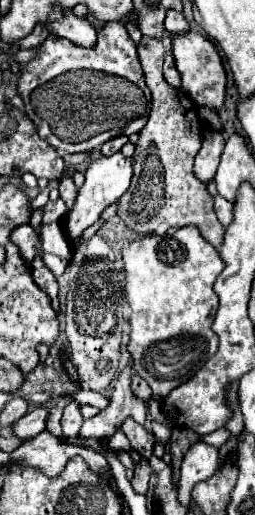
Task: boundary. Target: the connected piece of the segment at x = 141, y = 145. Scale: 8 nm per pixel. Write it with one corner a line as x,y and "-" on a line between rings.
142,38
138,46
138,56
142,62
146,84
152,92
152,110
148,116
148,124
142,130
142,138
136,142
136,152
132,156
134,178
126,194
118,202
118,216
122,222
142,236
154,234
160,224
180,228
184,224
194,224
200,228
202,236
214,244
222,246
224,226
214,214
212,196
194,176
194,156
200,150
202,142
202,120
198,118
196,104
190,102
186,94
172,88
162,76
164,48
162,42
154,42
152,38

